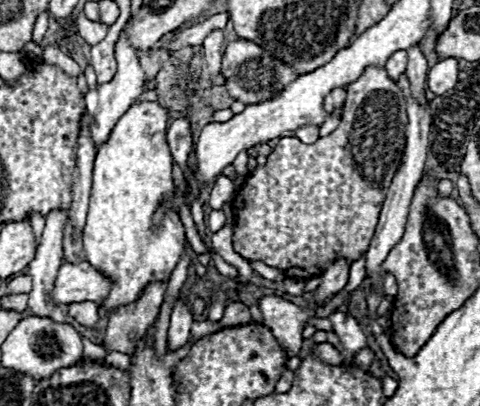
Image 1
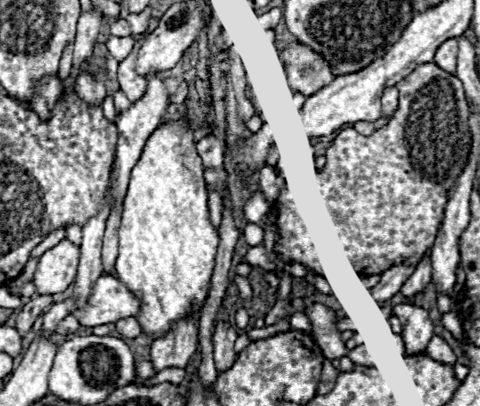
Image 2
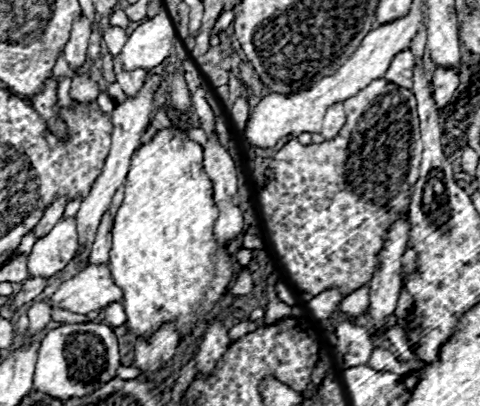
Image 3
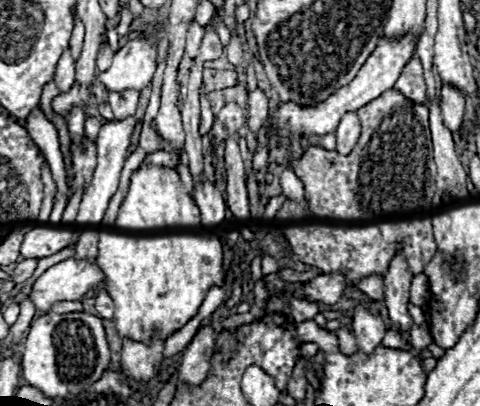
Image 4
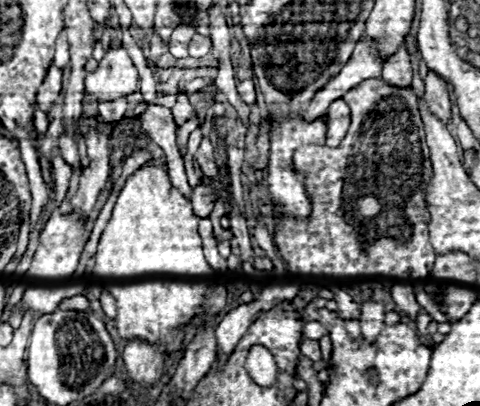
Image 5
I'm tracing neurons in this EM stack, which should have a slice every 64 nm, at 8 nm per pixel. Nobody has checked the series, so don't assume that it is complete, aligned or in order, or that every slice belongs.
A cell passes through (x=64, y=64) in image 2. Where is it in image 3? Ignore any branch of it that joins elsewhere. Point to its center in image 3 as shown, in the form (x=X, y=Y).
(x=61, y=70)

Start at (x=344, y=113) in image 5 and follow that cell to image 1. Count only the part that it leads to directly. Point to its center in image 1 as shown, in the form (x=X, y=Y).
(x=334, y=104)

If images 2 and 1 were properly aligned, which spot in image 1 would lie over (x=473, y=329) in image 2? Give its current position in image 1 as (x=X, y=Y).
(x=405, y=342)

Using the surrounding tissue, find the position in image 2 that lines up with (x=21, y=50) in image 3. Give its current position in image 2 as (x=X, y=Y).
(x=28, y=64)

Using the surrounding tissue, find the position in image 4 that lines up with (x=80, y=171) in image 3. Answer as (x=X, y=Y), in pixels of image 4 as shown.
(x=68, y=188)

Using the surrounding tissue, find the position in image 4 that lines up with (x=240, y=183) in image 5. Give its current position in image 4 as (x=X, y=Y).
(x=250, y=192)

